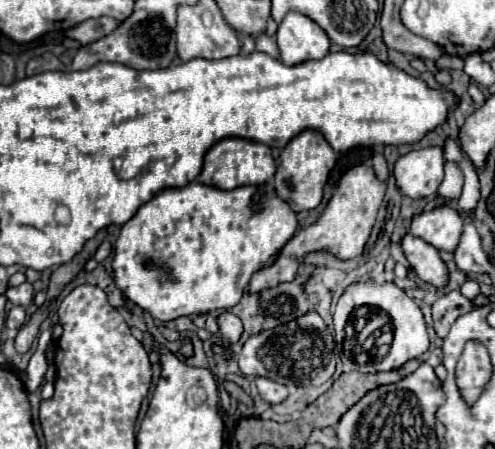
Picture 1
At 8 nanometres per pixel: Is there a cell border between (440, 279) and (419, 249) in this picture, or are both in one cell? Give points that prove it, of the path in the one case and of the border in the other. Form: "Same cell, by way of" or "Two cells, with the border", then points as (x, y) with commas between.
Same cell, by way of (432, 264)

